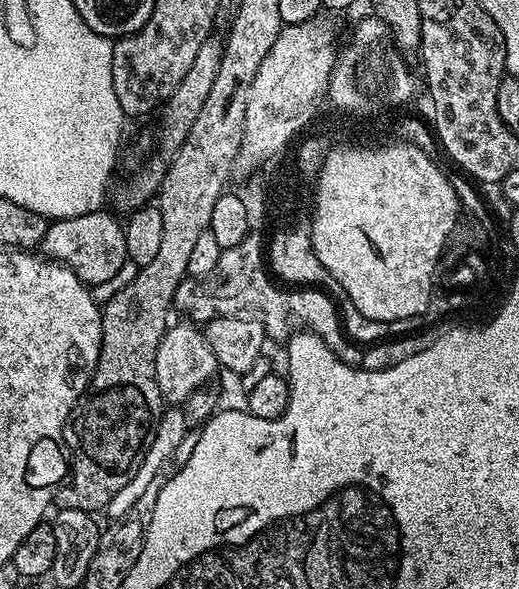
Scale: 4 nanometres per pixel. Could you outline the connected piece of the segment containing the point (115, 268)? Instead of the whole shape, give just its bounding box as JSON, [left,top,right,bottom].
[39,209,127,288]

